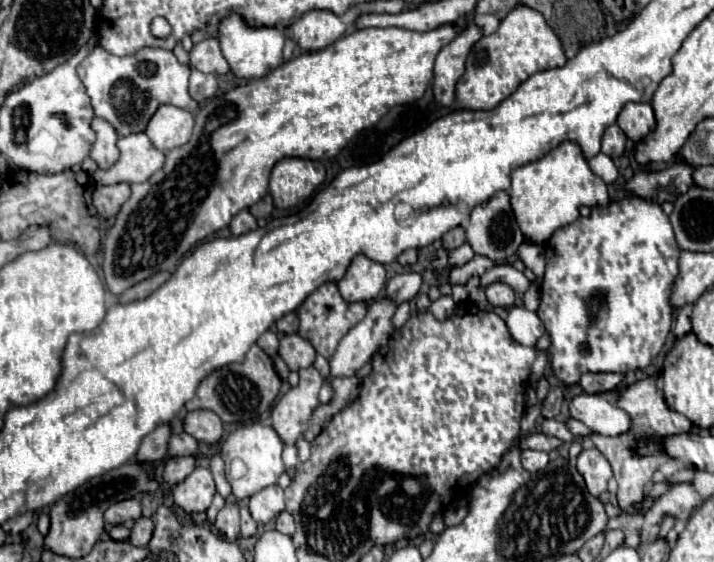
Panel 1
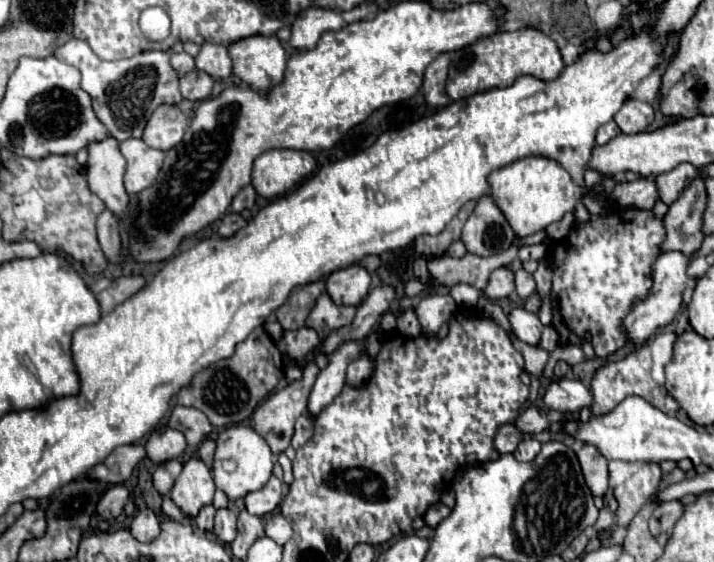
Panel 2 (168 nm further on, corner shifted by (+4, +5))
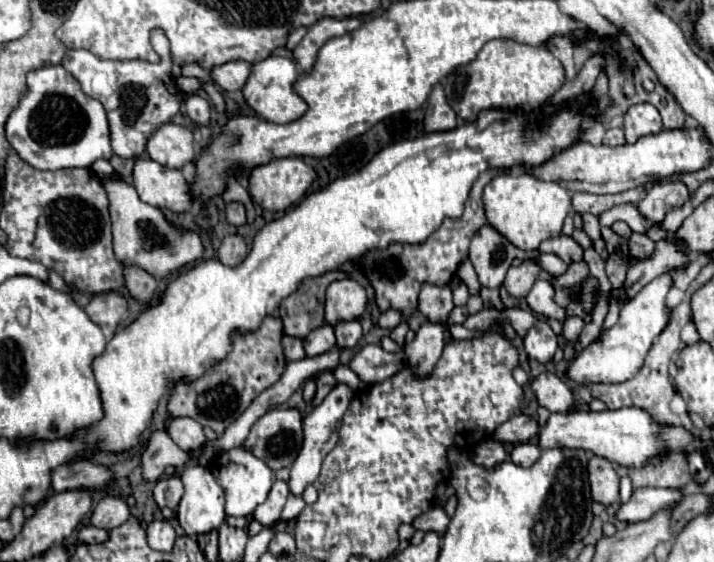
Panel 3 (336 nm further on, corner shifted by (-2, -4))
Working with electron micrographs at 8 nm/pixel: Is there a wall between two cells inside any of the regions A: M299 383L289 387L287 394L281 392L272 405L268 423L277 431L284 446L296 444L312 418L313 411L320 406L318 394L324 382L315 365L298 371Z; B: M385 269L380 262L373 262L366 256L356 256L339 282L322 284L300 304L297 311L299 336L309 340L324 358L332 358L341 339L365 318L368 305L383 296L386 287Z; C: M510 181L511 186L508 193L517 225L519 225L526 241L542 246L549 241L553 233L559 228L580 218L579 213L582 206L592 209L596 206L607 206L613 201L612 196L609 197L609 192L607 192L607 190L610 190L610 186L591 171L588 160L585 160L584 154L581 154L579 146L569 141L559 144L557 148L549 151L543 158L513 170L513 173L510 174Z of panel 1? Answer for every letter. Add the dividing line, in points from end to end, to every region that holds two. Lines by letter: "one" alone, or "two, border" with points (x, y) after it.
A: one
B: two, border (336, 282), (338, 292), (347, 302), (364, 301), (368, 304)
C: one

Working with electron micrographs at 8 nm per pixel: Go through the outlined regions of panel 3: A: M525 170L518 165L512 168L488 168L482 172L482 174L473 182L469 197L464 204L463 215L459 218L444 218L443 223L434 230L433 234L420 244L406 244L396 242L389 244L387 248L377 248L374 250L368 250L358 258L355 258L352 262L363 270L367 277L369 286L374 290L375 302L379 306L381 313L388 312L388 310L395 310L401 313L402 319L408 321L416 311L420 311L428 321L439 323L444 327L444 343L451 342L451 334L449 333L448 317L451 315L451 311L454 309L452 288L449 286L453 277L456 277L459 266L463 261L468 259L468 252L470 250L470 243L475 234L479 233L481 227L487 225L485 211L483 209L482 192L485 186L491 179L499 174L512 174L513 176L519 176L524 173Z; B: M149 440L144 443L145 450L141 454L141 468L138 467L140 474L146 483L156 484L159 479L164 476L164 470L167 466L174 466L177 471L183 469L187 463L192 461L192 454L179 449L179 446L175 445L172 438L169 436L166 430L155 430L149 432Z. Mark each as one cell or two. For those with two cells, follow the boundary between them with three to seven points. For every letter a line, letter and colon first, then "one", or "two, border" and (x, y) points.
A: two, border (448, 285), (425, 283), (420, 288), (417, 296), (418, 309)
B: one

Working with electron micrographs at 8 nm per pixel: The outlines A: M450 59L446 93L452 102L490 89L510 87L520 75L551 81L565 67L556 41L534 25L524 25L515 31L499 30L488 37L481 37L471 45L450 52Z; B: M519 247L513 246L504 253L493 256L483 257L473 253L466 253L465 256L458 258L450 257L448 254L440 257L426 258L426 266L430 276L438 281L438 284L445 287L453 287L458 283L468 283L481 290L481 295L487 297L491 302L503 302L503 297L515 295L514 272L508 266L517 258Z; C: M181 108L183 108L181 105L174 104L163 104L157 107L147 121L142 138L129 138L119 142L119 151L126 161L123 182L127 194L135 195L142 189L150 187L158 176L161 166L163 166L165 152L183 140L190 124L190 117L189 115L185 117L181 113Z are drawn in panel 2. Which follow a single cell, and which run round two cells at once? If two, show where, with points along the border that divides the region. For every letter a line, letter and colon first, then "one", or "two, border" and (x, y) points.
A: one
B: two, border (507, 267), (504, 265), (495, 268), (488, 275), (485, 286), (481, 291)
C: two, border (142, 137), (146, 144), (159, 148), (164, 152)

